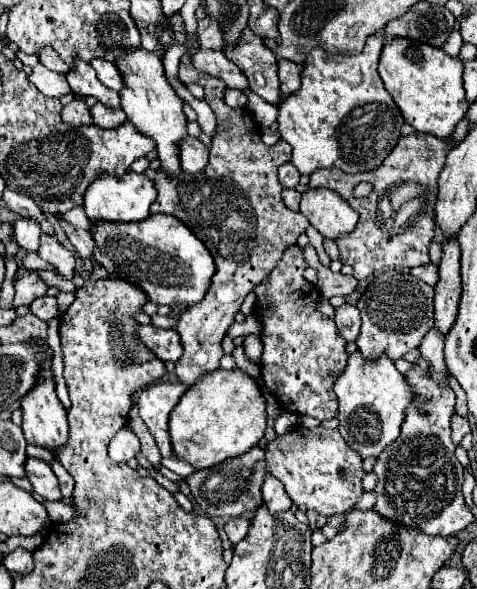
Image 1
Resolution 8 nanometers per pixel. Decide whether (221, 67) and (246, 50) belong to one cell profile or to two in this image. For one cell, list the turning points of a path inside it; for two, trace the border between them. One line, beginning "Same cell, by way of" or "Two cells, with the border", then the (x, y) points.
Two cells, with the border (222, 49), (224, 50), (224, 53), (229, 57), (229, 60), (233, 61), (242, 70), (242, 73), (247, 77), (250, 86), (250, 91)

